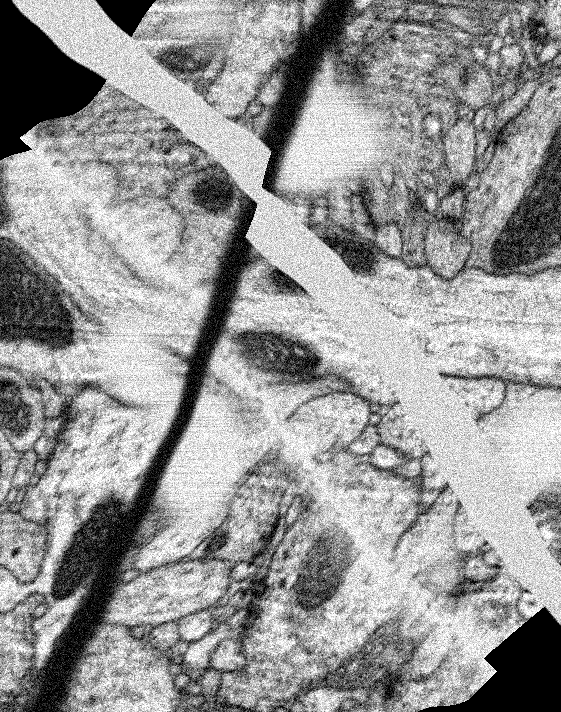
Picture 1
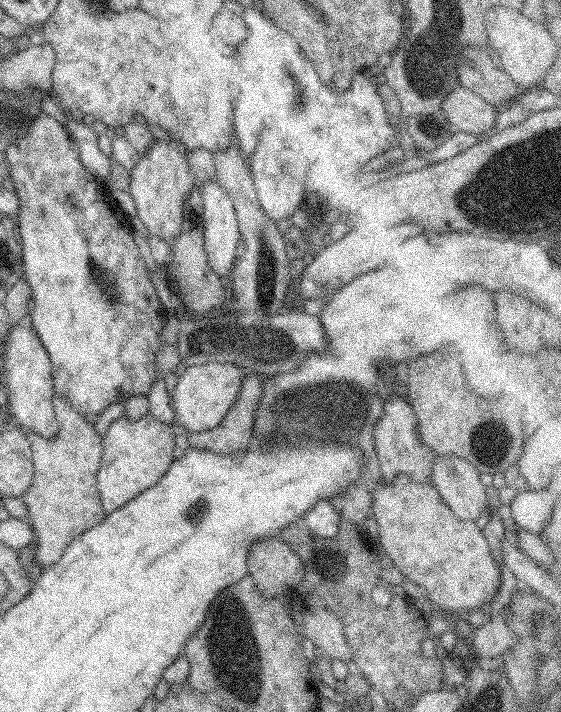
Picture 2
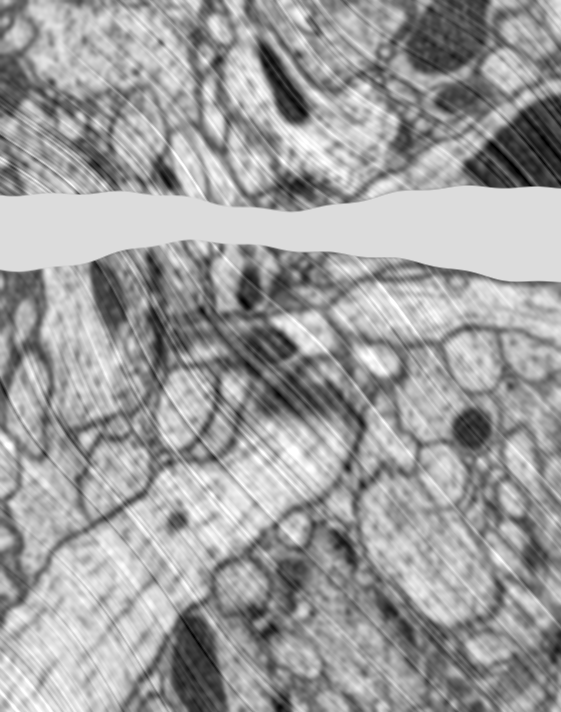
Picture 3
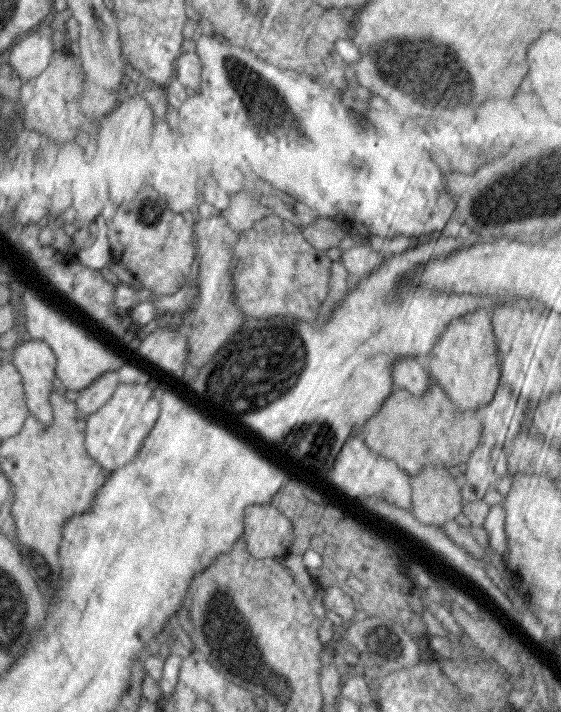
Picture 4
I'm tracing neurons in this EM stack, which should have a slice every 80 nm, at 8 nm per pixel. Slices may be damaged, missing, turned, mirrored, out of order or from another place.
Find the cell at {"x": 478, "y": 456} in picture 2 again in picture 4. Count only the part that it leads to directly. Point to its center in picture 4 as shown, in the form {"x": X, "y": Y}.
{"x": 419, "y": 433}

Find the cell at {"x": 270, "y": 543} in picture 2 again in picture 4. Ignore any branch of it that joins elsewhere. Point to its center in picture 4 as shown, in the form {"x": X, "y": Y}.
{"x": 268, "y": 532}

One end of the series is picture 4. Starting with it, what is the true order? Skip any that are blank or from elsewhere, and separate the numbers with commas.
4, 1, 3, 2

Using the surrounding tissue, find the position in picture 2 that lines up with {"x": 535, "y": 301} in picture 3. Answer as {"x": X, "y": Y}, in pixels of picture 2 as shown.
{"x": 525, "y": 256}

